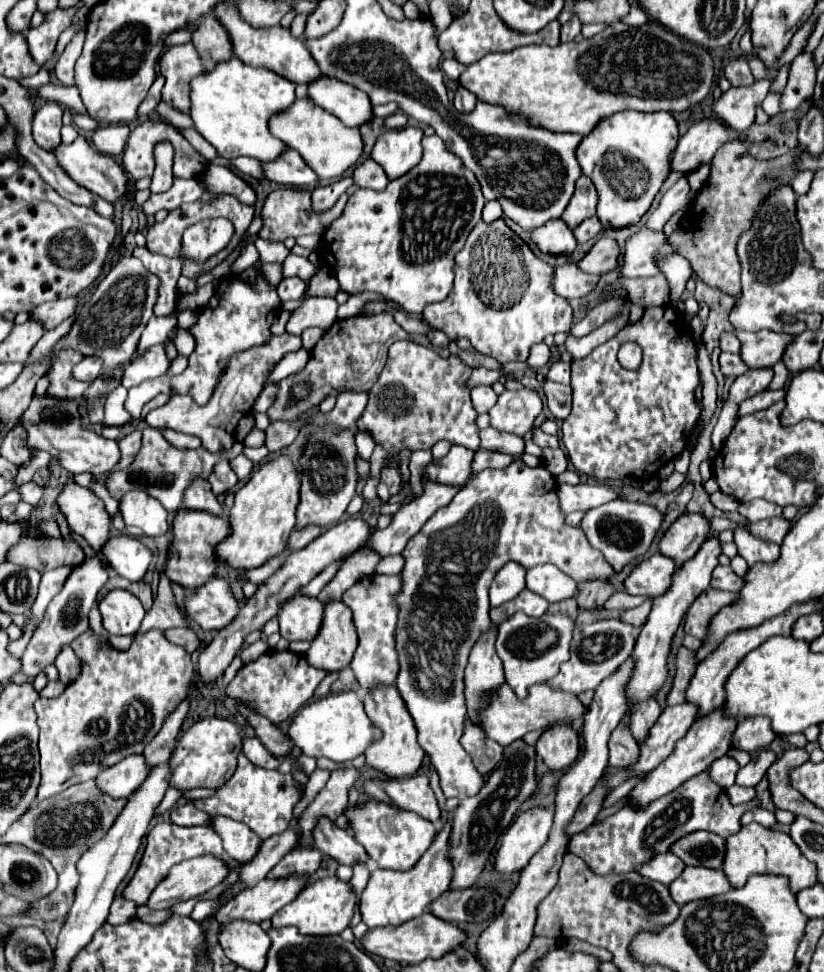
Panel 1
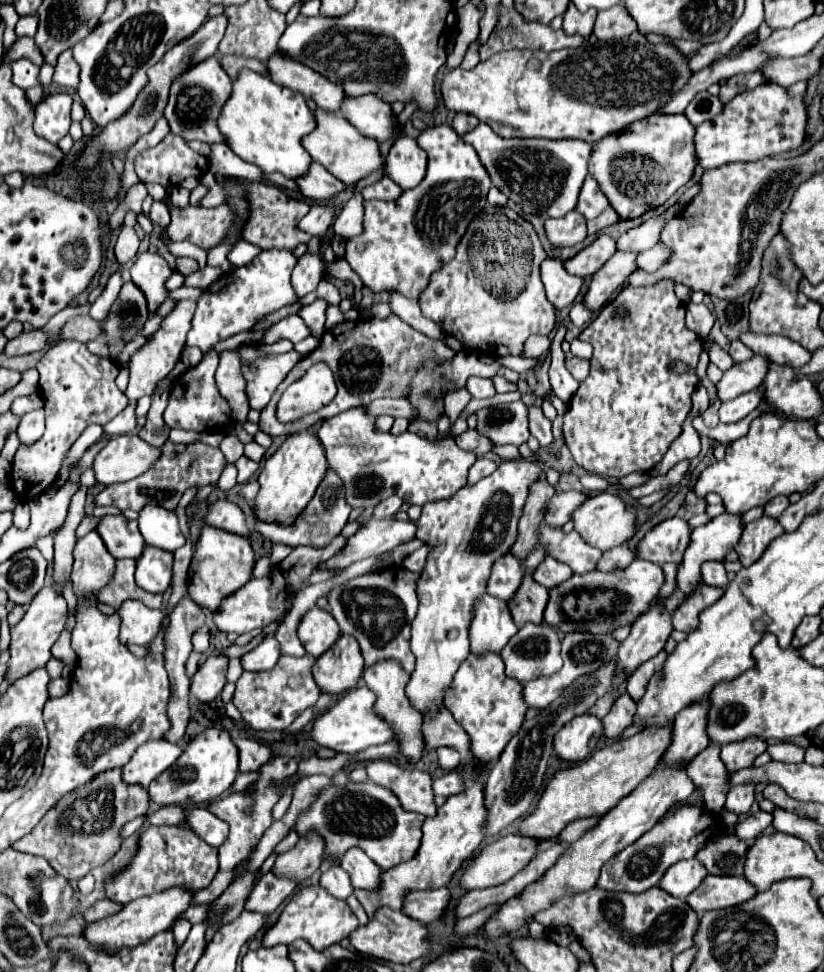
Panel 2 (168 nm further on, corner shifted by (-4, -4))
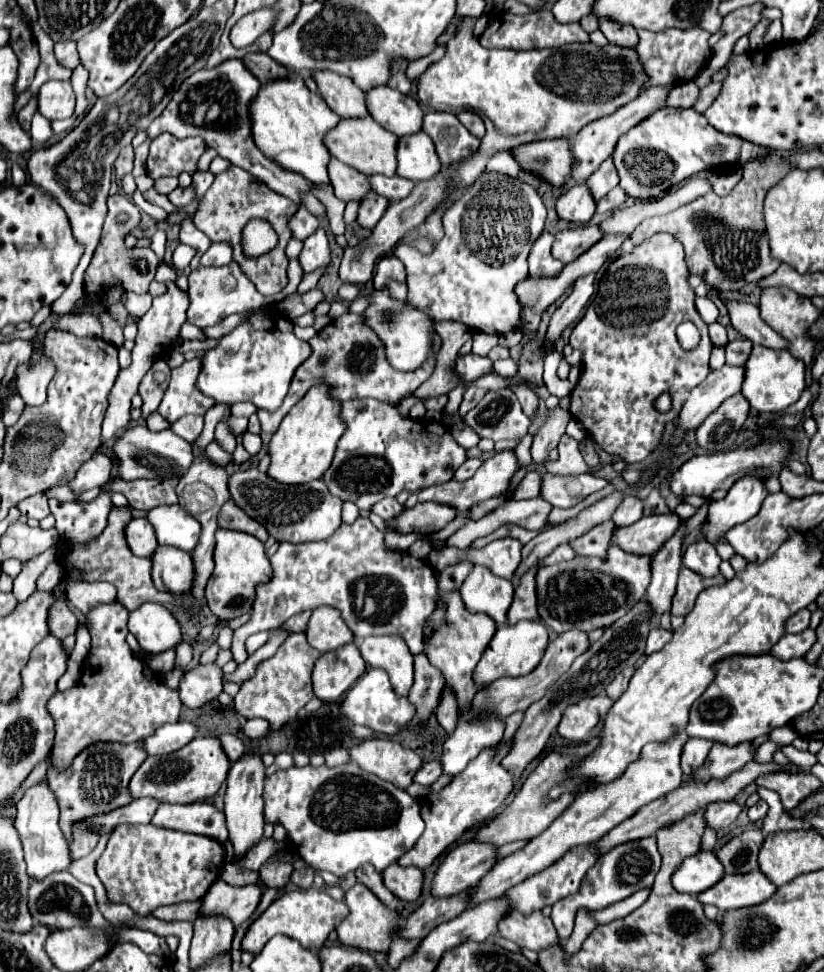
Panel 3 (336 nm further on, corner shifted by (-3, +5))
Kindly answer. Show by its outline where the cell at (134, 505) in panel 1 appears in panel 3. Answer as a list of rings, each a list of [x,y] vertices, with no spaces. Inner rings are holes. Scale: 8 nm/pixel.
[[[157,505],[147,513],[147,519],[155,529],[159,545],[173,545],[183,551],[191,551],[197,545],[201,525],[181,505]]]

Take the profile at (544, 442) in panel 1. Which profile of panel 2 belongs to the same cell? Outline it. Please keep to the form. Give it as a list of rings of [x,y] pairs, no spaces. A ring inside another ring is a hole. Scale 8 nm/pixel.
[[[528,406],[528,426],[530,434],[540,442],[540,446],[548,446],[552,438],[552,422],[542,414],[542,408]]]

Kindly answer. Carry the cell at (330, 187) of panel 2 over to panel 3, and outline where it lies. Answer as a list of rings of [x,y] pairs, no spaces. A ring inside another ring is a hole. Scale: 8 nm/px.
[[[337,159],[329,161],[327,171],[329,171],[329,181],[333,187],[333,193],[341,201],[351,201],[351,199],[361,201],[365,197],[365,193],[369,191],[369,177],[355,171],[353,167],[347,167],[345,163],[341,163]]]

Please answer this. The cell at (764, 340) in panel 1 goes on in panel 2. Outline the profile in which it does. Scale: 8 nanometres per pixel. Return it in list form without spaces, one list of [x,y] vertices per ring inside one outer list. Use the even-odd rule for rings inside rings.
[[[754,354],[750,360],[734,364],[728,372],[724,372],[722,380],[716,384],[716,396],[720,402],[734,400],[762,384],[762,378],[766,376],[768,360],[760,354]]]

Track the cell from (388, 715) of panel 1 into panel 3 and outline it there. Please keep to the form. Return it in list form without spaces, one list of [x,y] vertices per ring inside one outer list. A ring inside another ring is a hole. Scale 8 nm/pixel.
[[[367,637],[359,643],[369,667],[387,671],[397,697],[407,697],[413,685],[413,655],[401,637]]]

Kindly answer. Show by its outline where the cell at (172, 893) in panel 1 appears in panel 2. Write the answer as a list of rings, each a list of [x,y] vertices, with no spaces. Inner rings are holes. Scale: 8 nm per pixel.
[[[174,888],[174,890],[166,890],[160,894],[152,894],[146,898],[138,898],[130,904],[124,906],[124,910],[120,910],[118,914],[112,914],[108,918],[96,920],[96,922],[88,922],[84,926],[82,936],[92,944],[92,946],[102,946],[108,954],[116,954],[118,950],[122,950],[124,946],[134,948],[142,942],[146,942],[146,938],[152,938],[154,934],[168,930],[172,926],[172,920],[178,918],[178,914],[182,914],[188,906],[190,906],[192,894],[188,894],[182,888]]]

